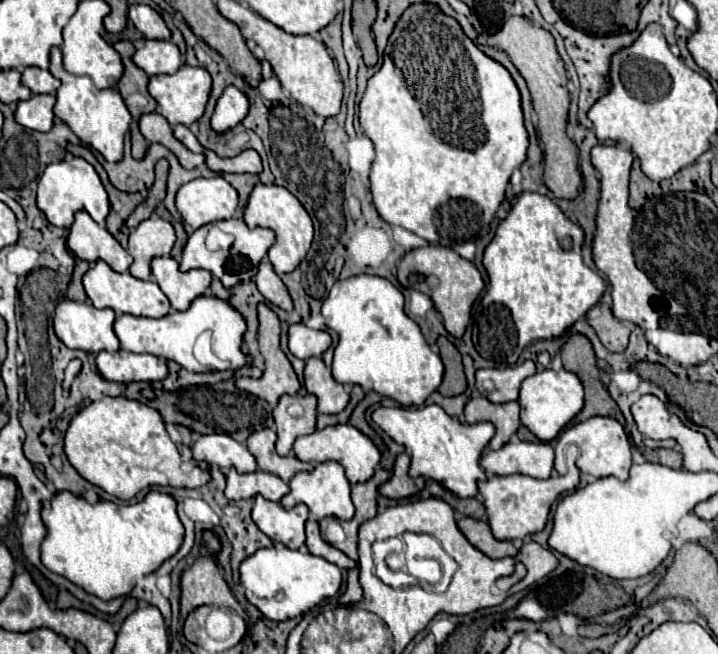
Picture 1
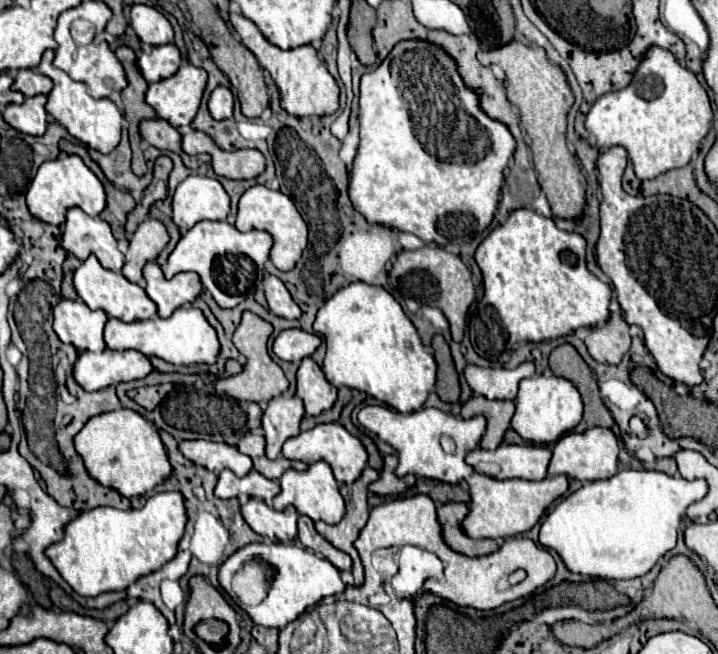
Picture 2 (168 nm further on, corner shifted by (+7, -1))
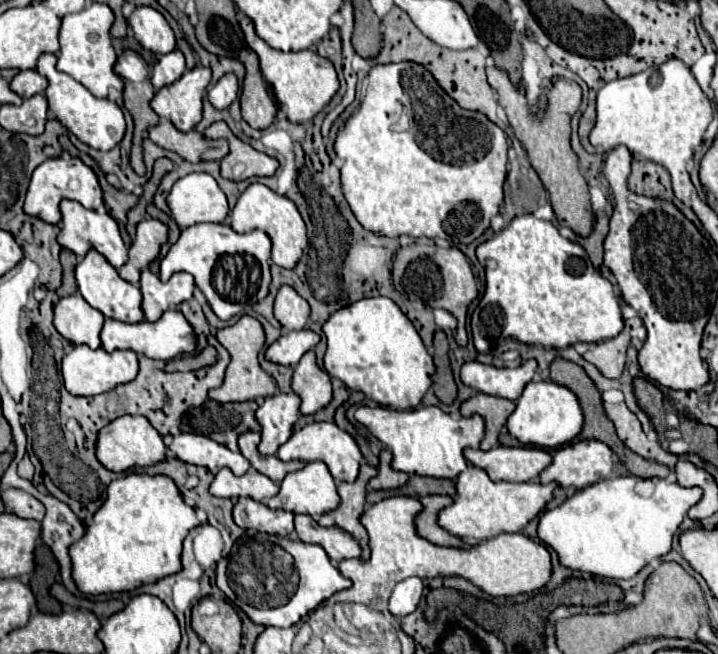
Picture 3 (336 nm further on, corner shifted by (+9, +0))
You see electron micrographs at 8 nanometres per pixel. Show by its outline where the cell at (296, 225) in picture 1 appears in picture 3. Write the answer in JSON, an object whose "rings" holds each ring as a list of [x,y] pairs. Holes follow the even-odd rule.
{"rings":[[[254,182],[250,184],[242,196],[238,198],[234,210],[230,212],[230,226],[244,234],[244,232],[250,232],[250,230],[264,230],[270,240],[272,240],[272,260],[282,266],[282,268],[292,268],[296,266],[296,262],[300,260],[306,244],[308,244],[308,238],[306,238],[306,224],[296,208],[296,204],[292,200],[288,200],[286,196],[280,196],[276,192],[272,192],[268,186],[260,184],[260,182]]]}

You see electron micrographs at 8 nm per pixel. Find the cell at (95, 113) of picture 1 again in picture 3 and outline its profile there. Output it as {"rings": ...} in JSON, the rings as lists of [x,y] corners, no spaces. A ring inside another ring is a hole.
{"rings":[[[42,54],[38,60],[36,70],[48,78],[48,88],[46,88],[46,98],[50,112],[58,118],[62,126],[66,126],[80,142],[96,148],[96,150],[112,150],[124,136],[126,132],[126,120],[122,110],[104,98],[96,98],[90,94],[88,88],[84,88],[80,82],[76,82],[72,76],[58,72],[56,70],[56,56],[54,54]]]}

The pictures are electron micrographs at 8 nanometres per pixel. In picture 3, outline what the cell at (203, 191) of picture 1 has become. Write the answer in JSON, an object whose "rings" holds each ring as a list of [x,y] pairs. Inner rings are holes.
{"rings":[[[188,174],[180,178],[166,202],[180,230],[198,222],[224,222],[228,216],[228,200],[210,174]]]}

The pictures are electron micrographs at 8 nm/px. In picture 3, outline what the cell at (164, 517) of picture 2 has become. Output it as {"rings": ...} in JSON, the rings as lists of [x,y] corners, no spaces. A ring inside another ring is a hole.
{"rings":[[[128,474],[126,478],[118,478],[110,484],[110,492],[102,508],[94,514],[94,518],[86,524],[86,534],[70,546],[72,556],[72,578],[76,586],[90,596],[112,594],[112,592],[128,592],[148,582],[158,582],[170,574],[182,570],[180,554],[182,542],[192,528],[200,526],[196,510],[188,506],[172,478],[164,474],[148,476],[148,474]]]}

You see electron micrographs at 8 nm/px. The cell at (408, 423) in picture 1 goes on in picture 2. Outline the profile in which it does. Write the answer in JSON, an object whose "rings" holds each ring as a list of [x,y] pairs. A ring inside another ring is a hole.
{"rings":[[[368,405],[364,409],[360,409],[358,413],[358,421],[370,429],[372,433],[376,433],[382,441],[388,441],[396,451],[398,451],[398,467],[396,467],[396,475],[404,477],[404,475],[418,475],[418,477],[426,477],[426,479],[436,479],[442,483],[450,483],[450,485],[460,485],[464,483],[466,475],[470,475],[474,469],[464,461],[466,455],[476,449],[480,445],[480,439],[486,431],[486,419],[482,417],[472,417],[472,419],[460,419],[456,421],[452,415],[442,413],[440,409],[434,407],[424,407],[420,411],[402,415],[394,409],[388,407],[380,407],[380,405]],[[442,437],[450,437],[456,445],[454,453],[446,453],[440,439]]]}

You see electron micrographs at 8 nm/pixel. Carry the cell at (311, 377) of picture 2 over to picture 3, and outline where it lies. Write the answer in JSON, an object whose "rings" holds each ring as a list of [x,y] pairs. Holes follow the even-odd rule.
{"rings":[[[312,350],[306,352],[296,366],[292,378],[292,390],[302,398],[302,406],[300,406],[302,414],[314,414],[330,404],[332,382],[330,376],[318,368]]]}

